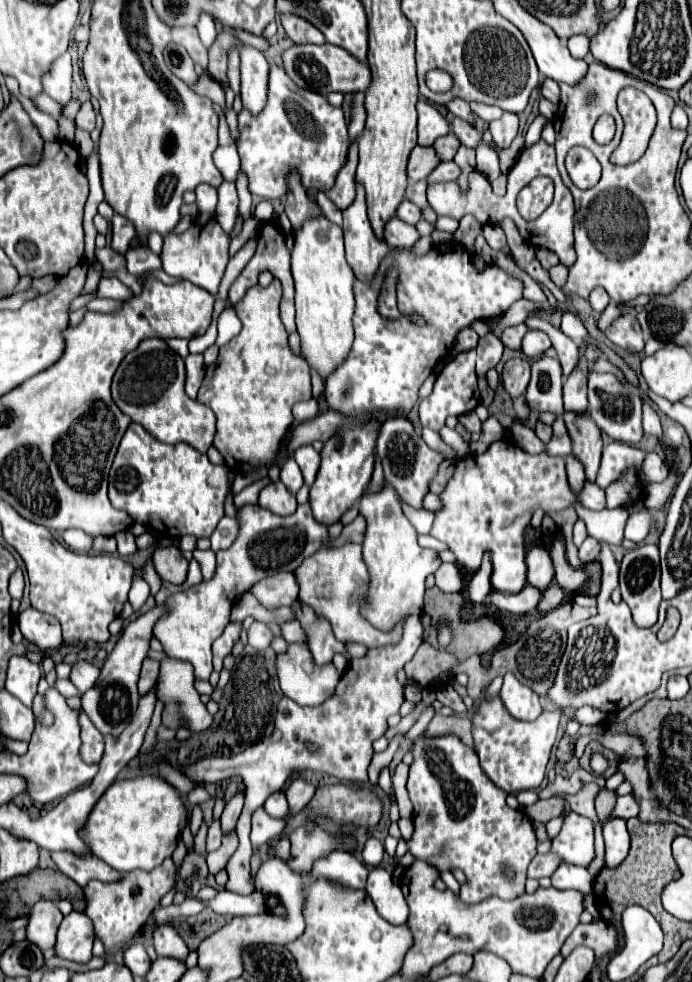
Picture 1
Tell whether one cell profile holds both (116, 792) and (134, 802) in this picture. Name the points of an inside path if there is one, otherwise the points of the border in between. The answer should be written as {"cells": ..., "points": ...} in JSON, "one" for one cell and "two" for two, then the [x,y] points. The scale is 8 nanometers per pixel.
{"cells":"one","points":[[124,804]]}

